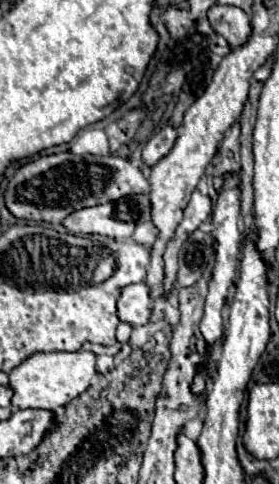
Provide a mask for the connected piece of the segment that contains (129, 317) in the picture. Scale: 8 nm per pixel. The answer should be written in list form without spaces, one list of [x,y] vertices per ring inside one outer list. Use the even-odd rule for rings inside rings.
[[[145,282],[131,284],[121,290],[121,296],[117,300],[117,312],[119,312],[119,320],[131,326],[141,326],[149,322],[151,300],[149,300],[149,288],[145,288]]]

